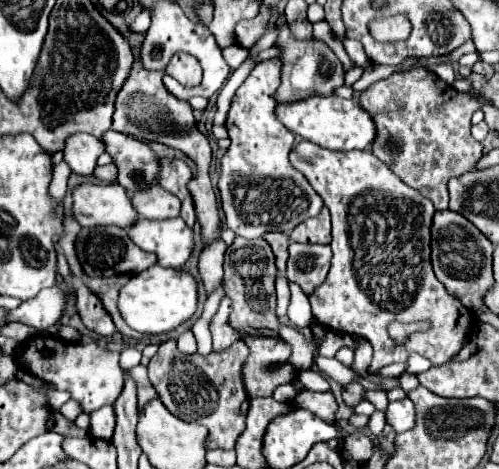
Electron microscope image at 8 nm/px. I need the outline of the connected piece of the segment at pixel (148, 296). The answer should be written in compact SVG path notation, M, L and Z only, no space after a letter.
M159 264L143 270L141 274L133 274L129 278L129 282L119 290L119 298L117 298L117 308L119 308L119 314L123 316L123 320L127 322L129 328L137 330L137 332L143 332L143 334L161 334L161 332L169 332L177 326L181 326L183 322L187 322L195 308L197 308L197 280L183 272L183 270L177 270L177 268L163 268Z

